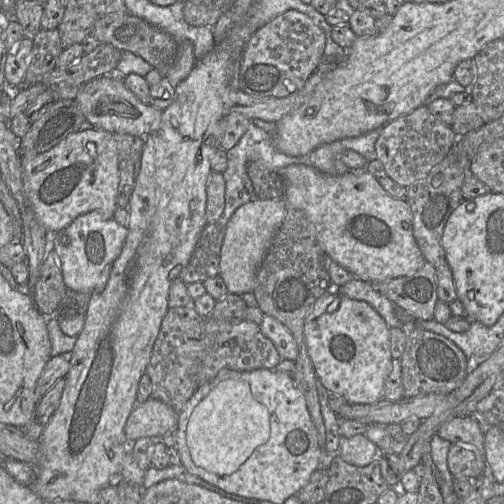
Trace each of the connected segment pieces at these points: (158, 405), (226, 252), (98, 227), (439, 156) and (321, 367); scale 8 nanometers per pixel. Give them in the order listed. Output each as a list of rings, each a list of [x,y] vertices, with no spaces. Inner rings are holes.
[[[154,398],[136,404],[124,427],[128,445],[142,437],[161,439],[168,430],[178,427],[178,418],[169,405]]]
[[[255,200],[236,210],[227,223],[221,248],[220,276],[229,293],[252,293],[256,274],[286,214],[285,200]]]
[[[91,211],[77,217],[68,227],[56,232],[54,251],[57,253],[62,276],[68,289],[82,293],[100,293],[108,282],[114,261],[119,257],[128,235],[128,227],[113,218],[104,219]]]
[[[421,106],[383,126],[375,144],[375,151],[386,173],[407,188],[425,178],[446,157],[457,138],[450,126],[432,115],[428,106]]]
[[[339,287],[329,288],[329,291],[319,297],[307,314],[304,321],[304,337],[308,354],[312,360],[317,377],[329,392],[337,393],[345,398],[349,404],[372,404],[384,396],[384,382],[391,369],[390,328],[383,317],[367,302],[351,299],[339,292]]]

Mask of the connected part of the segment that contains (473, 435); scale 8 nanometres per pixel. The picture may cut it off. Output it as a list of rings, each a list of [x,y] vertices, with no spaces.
[[[470,416],[457,417],[444,423],[436,435],[452,444],[472,444],[485,456],[485,434],[479,423]]]

